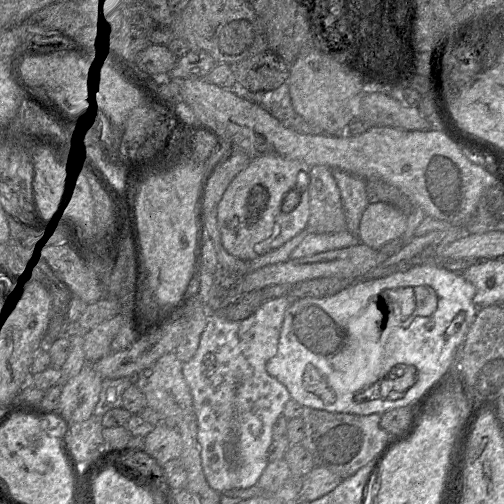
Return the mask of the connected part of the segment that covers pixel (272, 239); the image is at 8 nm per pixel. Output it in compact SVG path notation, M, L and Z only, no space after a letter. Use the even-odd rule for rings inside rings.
M262 156L250 159L248 167L233 181L226 193L219 213L219 228L222 245L226 252L241 261L251 261L284 245L294 236L305 230L310 217L310 166L306 163L279 156ZM289 192L298 192L300 201L290 213L283 213L281 206Z

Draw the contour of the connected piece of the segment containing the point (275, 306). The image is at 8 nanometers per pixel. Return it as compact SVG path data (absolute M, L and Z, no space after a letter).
M287 297L264 301L251 317L241 323L228 320L230 306L232 304L219 304L211 312L209 327L200 350L190 364L185 364L185 380L197 420L202 469L209 486L218 493L257 485L268 464L267 453L273 441L273 425L291 399L287 388L270 376L265 368L267 361L275 357L278 351L284 314L289 307Z

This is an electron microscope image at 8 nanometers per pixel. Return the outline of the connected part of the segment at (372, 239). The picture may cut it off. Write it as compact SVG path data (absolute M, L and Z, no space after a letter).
M369 203L358 229L358 238L366 246L379 250L388 242L402 238L407 229L407 216L391 204Z

